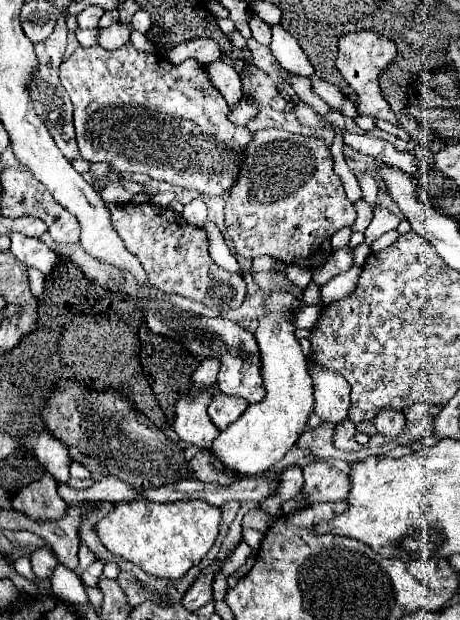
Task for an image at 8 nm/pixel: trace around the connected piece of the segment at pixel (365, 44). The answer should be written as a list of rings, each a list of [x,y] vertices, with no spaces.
[[[357,31],[357,33],[347,33],[345,37],[339,39],[337,43],[337,59],[335,65],[343,79],[349,83],[349,87],[359,95],[357,111],[359,115],[369,115],[375,119],[385,119],[393,125],[397,125],[397,117],[391,111],[388,102],[384,98],[380,85],[379,75],[397,61],[397,43],[391,41],[389,37],[373,31]]]

